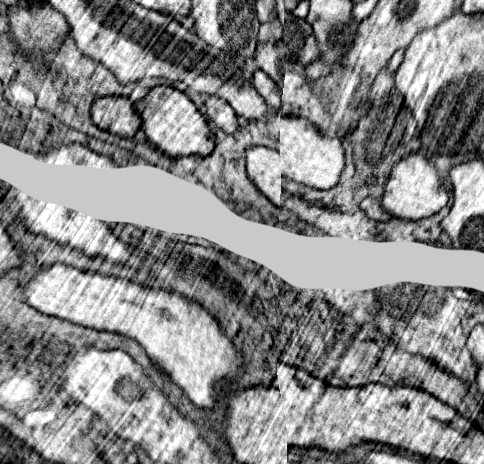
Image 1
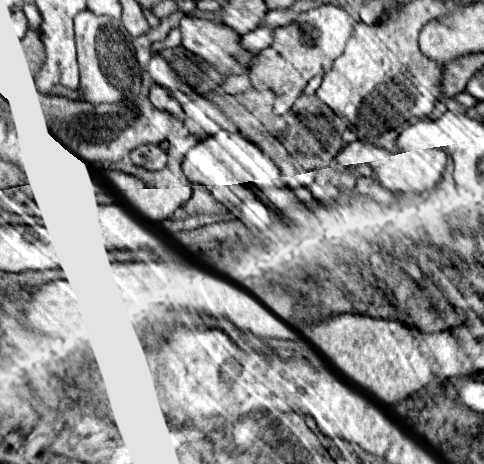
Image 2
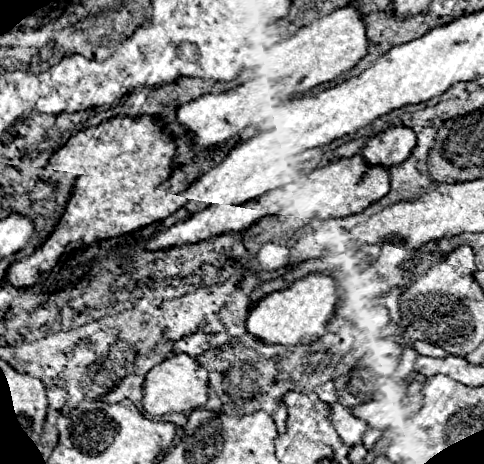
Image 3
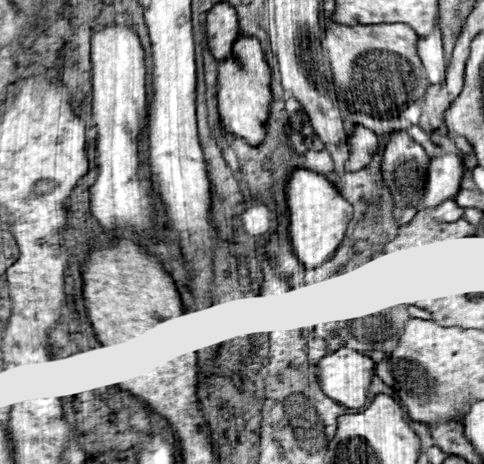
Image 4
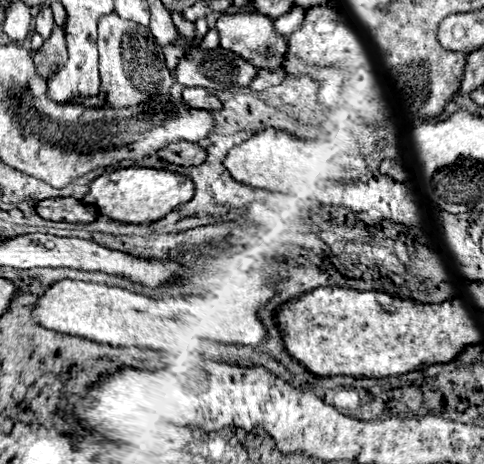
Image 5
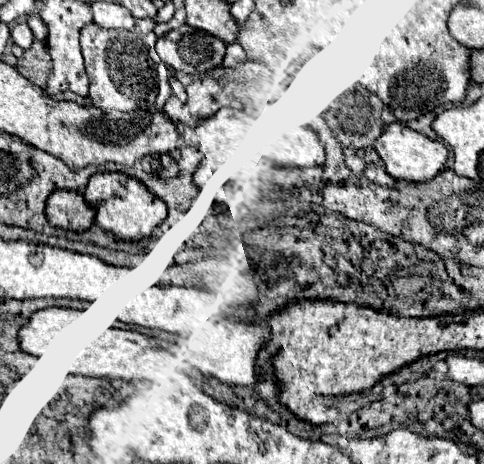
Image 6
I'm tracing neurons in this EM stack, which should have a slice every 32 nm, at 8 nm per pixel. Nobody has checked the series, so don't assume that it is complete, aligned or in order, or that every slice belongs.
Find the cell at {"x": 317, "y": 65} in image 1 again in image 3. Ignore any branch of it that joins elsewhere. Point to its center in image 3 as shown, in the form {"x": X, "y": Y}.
{"x": 325, "y": 392}

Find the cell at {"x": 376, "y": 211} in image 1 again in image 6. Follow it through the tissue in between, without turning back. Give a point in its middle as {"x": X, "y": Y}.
{"x": 377, "y": 174}

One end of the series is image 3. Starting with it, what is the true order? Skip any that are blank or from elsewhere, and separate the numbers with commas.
3, 4, 6, 2, 5, 1

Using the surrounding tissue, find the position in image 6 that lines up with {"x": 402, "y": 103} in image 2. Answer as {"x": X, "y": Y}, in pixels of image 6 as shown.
{"x": 434, "y": 86}

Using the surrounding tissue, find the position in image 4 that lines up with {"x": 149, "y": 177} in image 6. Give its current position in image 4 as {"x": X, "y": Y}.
{"x": 281, "y": 113}

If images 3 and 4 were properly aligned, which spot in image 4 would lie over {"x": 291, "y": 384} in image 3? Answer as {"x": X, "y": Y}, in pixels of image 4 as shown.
{"x": 379, "y": 245}

